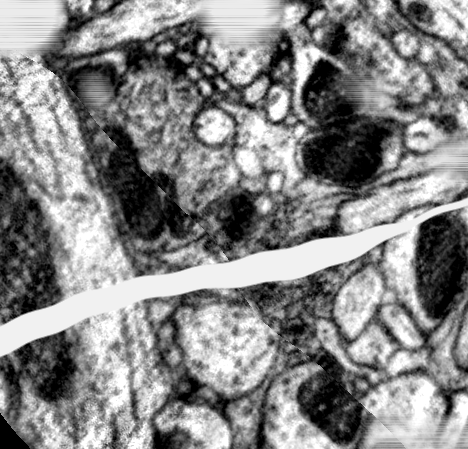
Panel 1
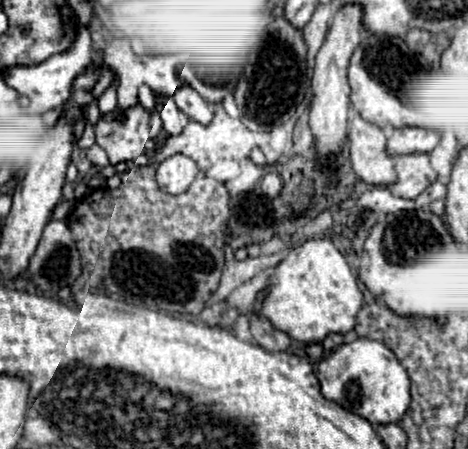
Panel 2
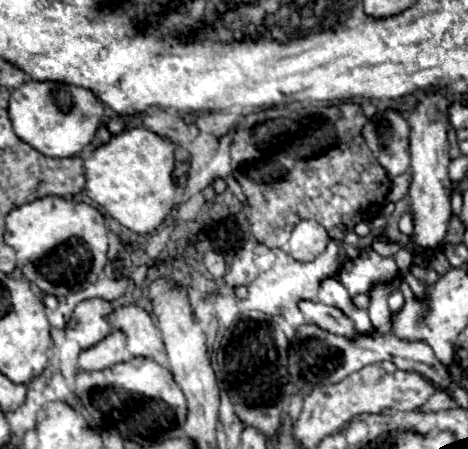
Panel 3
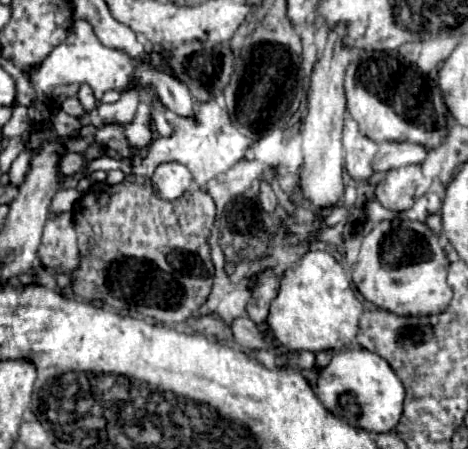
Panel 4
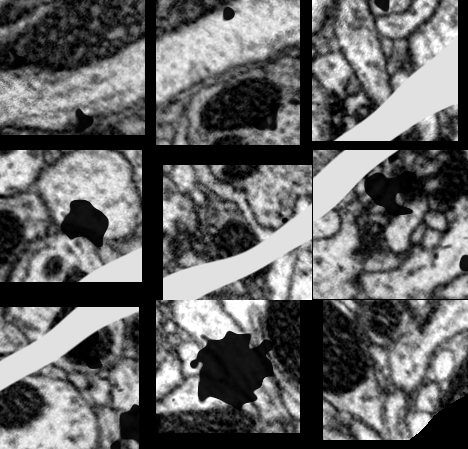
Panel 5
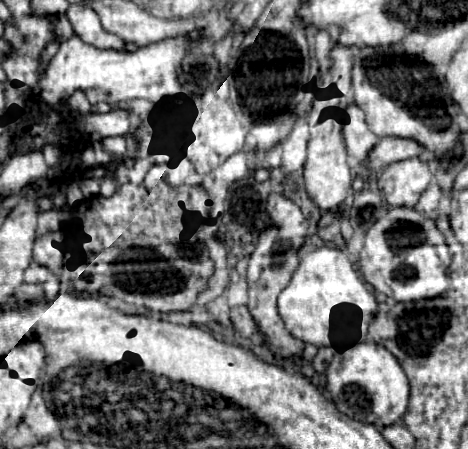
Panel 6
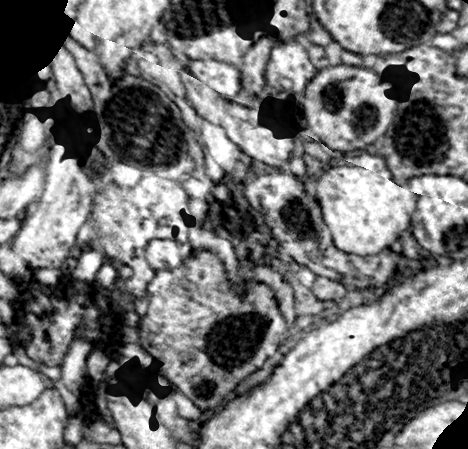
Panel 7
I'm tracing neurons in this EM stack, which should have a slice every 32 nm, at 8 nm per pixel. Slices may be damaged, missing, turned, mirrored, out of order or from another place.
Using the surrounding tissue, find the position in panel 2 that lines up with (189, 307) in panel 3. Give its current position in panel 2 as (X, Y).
(310, 155)

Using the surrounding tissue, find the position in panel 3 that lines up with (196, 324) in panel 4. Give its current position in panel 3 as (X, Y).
(233, 118)

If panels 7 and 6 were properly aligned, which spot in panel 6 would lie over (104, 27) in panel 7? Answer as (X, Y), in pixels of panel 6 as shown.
(330, 8)

